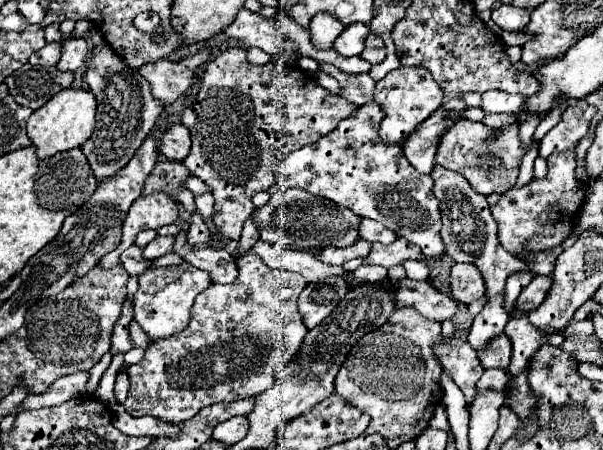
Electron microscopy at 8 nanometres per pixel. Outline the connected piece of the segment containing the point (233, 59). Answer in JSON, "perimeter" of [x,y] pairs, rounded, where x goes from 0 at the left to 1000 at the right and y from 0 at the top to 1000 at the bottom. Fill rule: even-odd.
{"perimeter":[[[378,107],[352,138],[345,138],[342,160],[332,178],[325,222],[318,227],[318,236],[302,244],[299,267],[318,298],[318,333],[305,364],[322,391],[328,391],[355,422],[355,502],[378,533],[398,533],[401,498],[421,467],[418,436],[425,427],[444,422],[458,404],[454,378],[471,360],[471,351],[481,338],[547,298],[567,262],[587,258],[590,244],[590,231],[577,227],[567,213],[547,213],[524,182],[521,164],[501,156],[491,142],[444,138],[434,147],[421,147],[408,133],[408,111],[401,107]]]}

